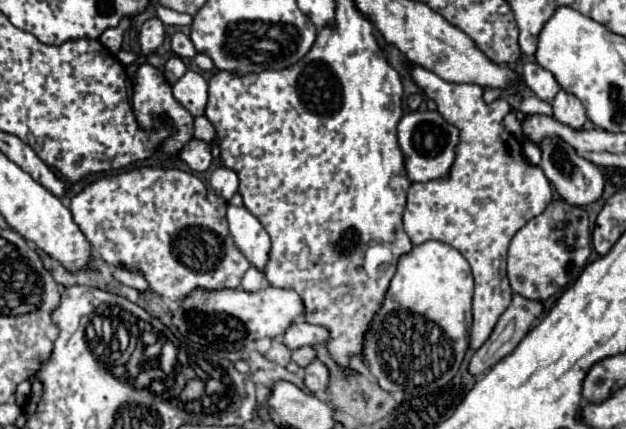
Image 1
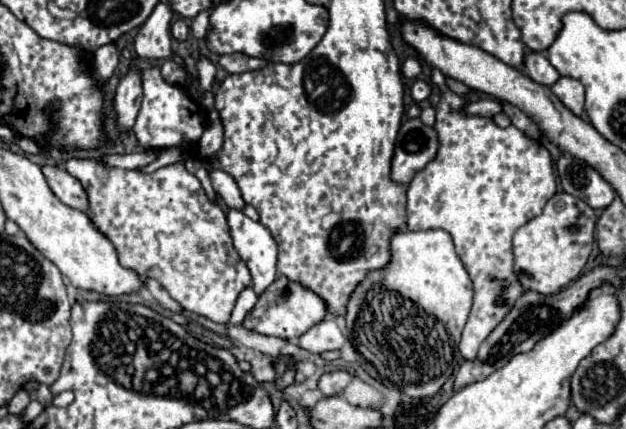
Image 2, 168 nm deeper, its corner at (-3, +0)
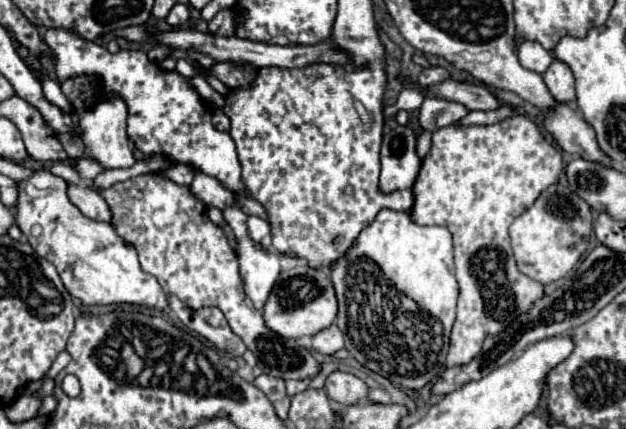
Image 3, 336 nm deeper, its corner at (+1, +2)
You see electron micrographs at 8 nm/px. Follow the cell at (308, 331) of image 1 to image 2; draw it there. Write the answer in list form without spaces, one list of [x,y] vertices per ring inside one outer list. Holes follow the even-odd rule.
[[[328,315],[320,325],[314,325],[308,333],[298,339],[298,345],[308,349],[310,353],[324,353],[332,349],[340,349],[344,345],[344,335],[336,321]]]

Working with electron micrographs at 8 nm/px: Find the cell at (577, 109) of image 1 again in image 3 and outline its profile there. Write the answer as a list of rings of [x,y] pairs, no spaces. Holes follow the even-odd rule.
[[[554,59],[554,63],[544,73],[544,83],[558,103],[572,103],[576,99],[574,75],[572,75],[570,67],[564,65],[562,61]]]

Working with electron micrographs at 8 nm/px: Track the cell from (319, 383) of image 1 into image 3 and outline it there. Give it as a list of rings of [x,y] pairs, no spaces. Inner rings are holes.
[[[342,371],[330,373],[324,389],[332,401],[336,401],[344,407],[358,403],[368,393],[368,385],[362,379],[358,379],[356,375],[350,375],[350,373],[342,373]]]

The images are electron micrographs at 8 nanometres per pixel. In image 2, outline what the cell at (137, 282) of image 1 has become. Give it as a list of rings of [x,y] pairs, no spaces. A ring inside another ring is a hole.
[[[146,279],[146,289],[154,295],[154,299],[156,299],[164,309],[168,309],[168,311],[172,311],[172,313],[182,313],[182,311],[184,311],[184,309],[168,295],[168,291],[166,291],[158,281]]]

